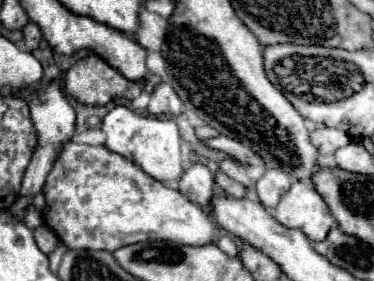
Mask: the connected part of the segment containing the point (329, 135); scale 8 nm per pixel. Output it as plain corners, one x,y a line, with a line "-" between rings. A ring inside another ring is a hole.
323,127
323,129
311,131
311,143
317,147
321,155
333,155
339,147
345,147
347,143
351,143
351,139
341,129

